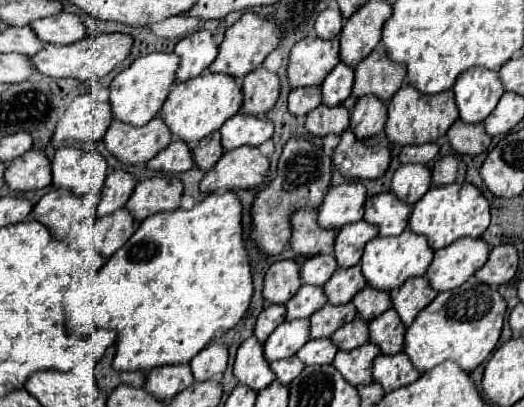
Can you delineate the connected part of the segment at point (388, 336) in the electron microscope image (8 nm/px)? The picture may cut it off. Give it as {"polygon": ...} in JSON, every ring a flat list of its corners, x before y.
{"polygon":[[388,309,370,321,370,341,386,355,394,355,404,349,404,333,406,327,394,309]]}

